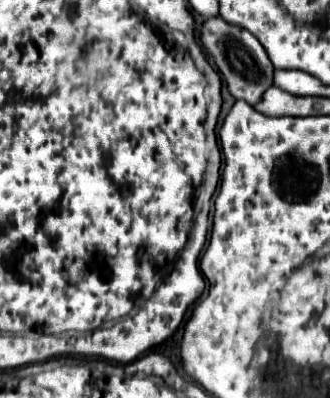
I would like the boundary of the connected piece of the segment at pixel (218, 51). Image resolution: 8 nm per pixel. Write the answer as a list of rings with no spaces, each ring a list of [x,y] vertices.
[[[209,18],[209,20],[205,20],[203,30],[201,30],[201,44],[205,46],[207,54],[211,54],[211,58],[215,60],[217,70],[225,78],[227,88],[233,94],[233,98],[245,100],[247,104],[255,106],[263,98],[261,94],[265,94],[265,90],[269,86],[273,86],[275,68],[273,68],[265,48],[247,30],[241,30],[237,26],[229,26],[221,18]]]

